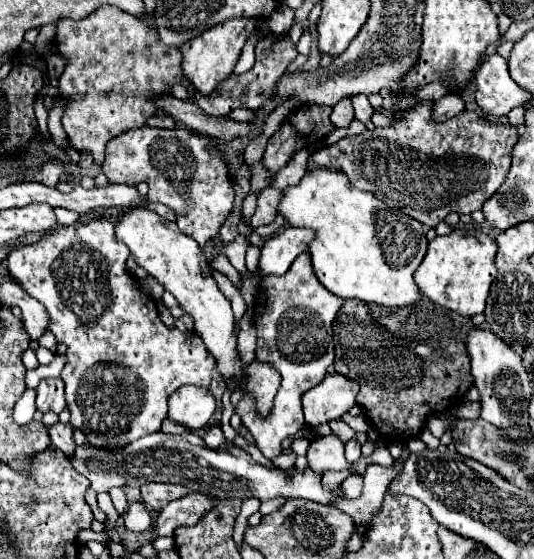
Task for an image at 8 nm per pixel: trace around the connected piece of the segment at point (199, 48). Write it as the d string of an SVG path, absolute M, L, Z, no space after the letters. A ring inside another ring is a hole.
M234 18L230 22L224 22L224 24L218 24L218 26L210 28L206 34L186 42L180 48L180 52L182 52L180 68L182 68L184 76L192 82L192 86L198 92L202 92L202 96L212 94L216 90L216 86L220 82L224 82L232 74L232 70L234 70L234 66L238 62L240 50L242 50L244 42L246 42L244 38L248 38L252 34L256 24L258 22L254 18Z

